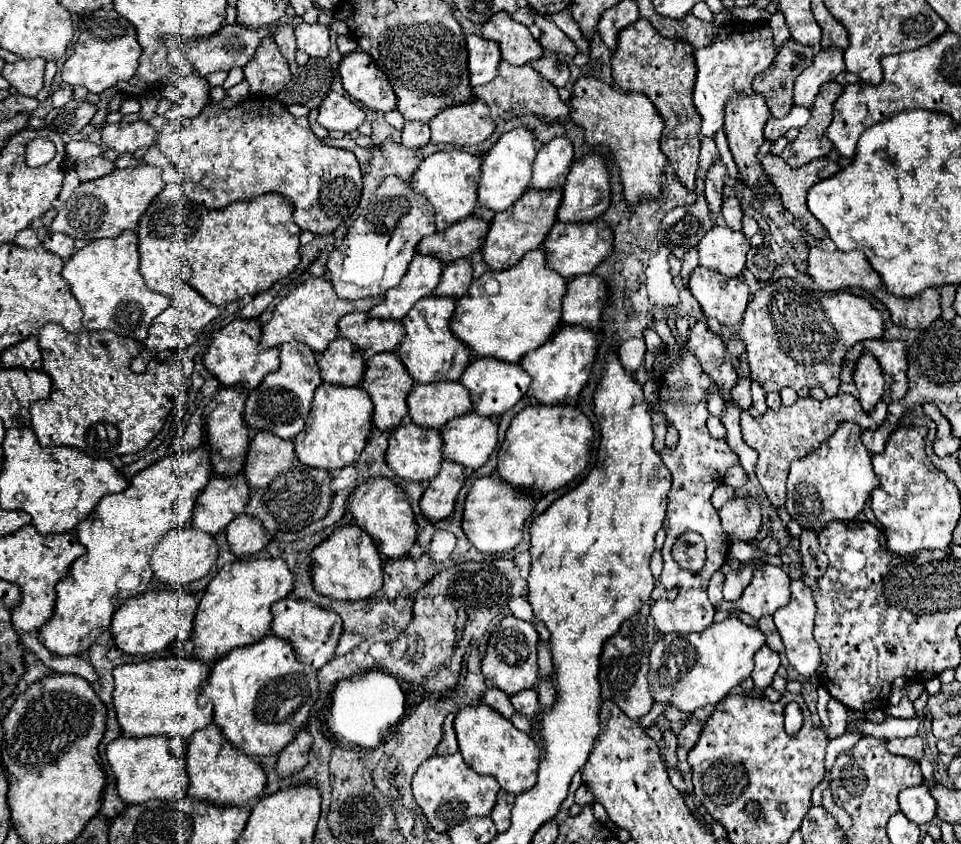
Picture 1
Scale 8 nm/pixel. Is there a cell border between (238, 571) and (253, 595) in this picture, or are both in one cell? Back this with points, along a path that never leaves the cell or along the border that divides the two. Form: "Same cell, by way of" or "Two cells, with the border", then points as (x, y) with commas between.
Same cell, by way of (241, 584)

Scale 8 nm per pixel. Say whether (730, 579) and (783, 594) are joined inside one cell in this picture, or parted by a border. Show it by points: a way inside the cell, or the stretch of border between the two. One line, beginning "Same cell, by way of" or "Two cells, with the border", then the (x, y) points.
Two cells, with the border (732, 603), (739, 600), (745, 588), (749, 586), (755, 573), (755, 568)

